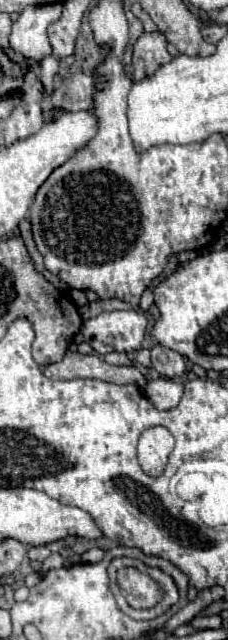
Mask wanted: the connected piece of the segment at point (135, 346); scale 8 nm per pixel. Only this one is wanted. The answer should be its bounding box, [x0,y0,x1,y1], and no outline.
[81,310,147,356]

